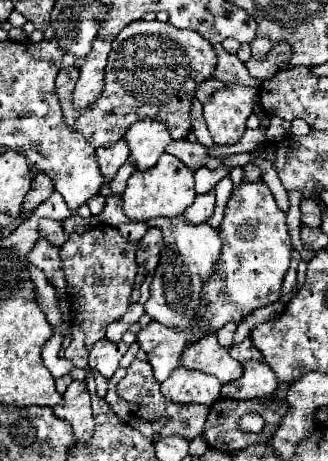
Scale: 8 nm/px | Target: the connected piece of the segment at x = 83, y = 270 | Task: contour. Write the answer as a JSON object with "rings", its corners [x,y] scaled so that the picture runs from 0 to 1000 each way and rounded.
{"rings":[[[299,486],[250,508],[213,508],[189,534],[189,564],[220,668],[220,738],[195,772],[213,777],[232,798],[262,798],[268,768],[280,751],[323,729],[329,703],[360,698],[390,677],[396,633],[421,594],[415,529],[390,525],[360,495]]]}

